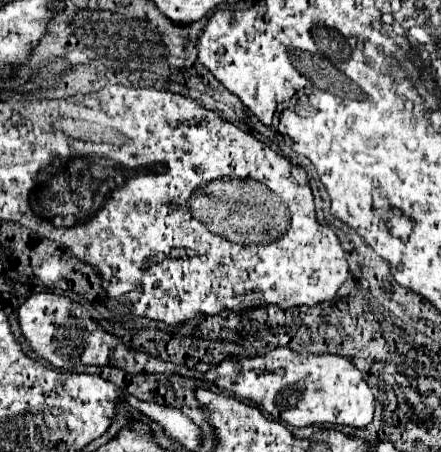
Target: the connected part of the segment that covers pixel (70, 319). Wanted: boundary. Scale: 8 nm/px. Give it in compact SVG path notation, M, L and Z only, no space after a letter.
M35 293L17 309L17 321L19 321L25 341L41 359L51 361L55 369L71 369L75 365L99 365L99 367L109 365L109 367L123 369L131 375L139 375L139 373L178 374L178 366L155 359L147 353L127 351L127 347L121 345L119 339L105 333L93 319L77 319L73 317L73 313L81 313L81 307L69 301L67 297L61 297L55 293Z

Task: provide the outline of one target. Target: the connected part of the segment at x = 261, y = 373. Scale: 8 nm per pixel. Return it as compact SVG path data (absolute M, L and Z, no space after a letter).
M277 347L277 349L273 349L273 353L267 353L267 355L263 355L263 357L251 357L249 361L245 361L245 359L233 359L233 357L229 357L229 359L225 359L219 367L217 367L217 377L209 377L217 387L221 387L221 389L225 389L225 391L229 391L229 393L233 393L233 395L239 395L239 397L245 397L245 399L249 399L249 401L253 401L253 403L257 403L261 409L265 409L273 419L277 419L277 421L281 421L281 423L287 423L287 425L293 425L293 427L307 427L307 425L349 425L349 427L365 427L365 425L369 425L371 423L371 419L373 419L373 411L375 411L375 401L373 401L373 393L371 393L371 389L369 389L369 385L365 383L365 379L363 379L363 375L351 365L351 361L347 361L347 359L343 359L343 357L339 357L339 355L297 355L297 353L293 353L291 349L285 349L285 347Z

